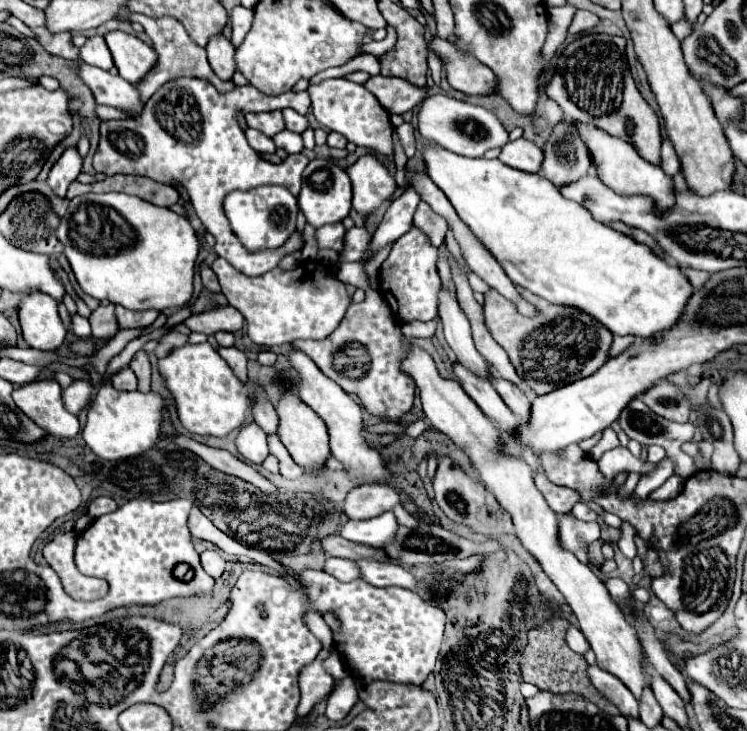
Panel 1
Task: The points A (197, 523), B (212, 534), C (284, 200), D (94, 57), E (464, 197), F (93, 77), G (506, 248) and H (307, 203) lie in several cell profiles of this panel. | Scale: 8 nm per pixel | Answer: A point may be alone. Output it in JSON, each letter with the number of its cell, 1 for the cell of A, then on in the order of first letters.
{"A":1,"B":1,"C":2,"D":3,"E":4,"F":5,"G":4,"H":6}

